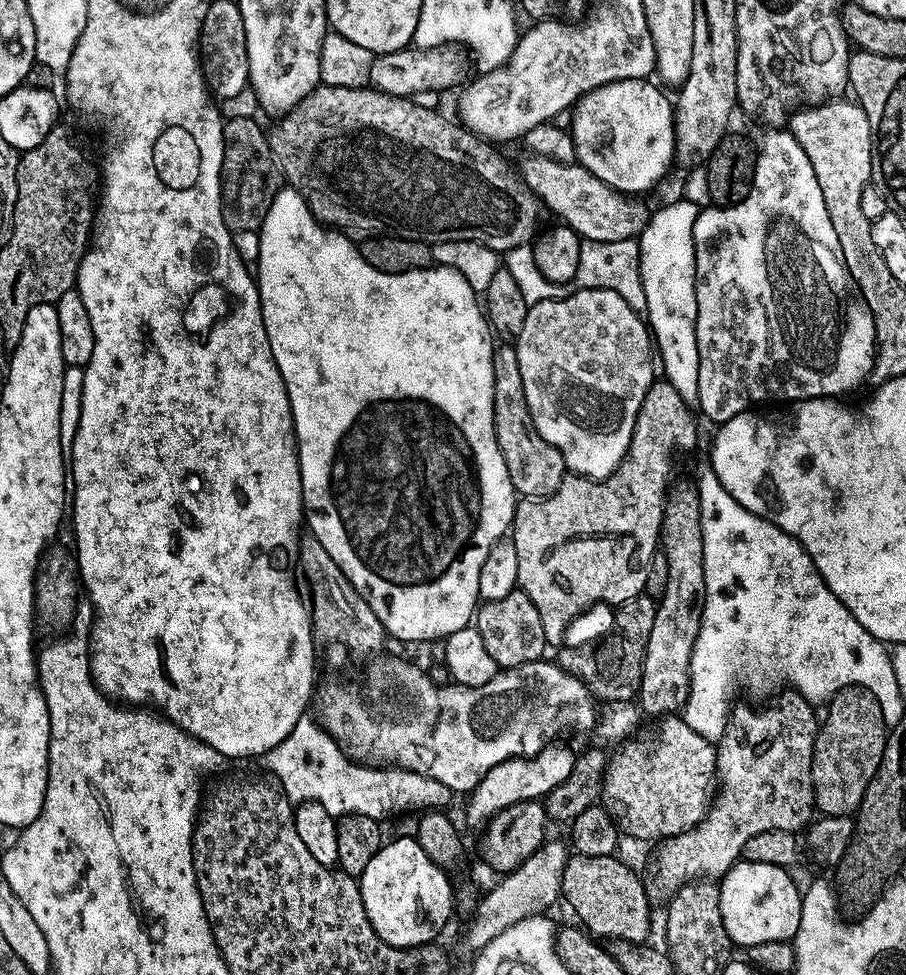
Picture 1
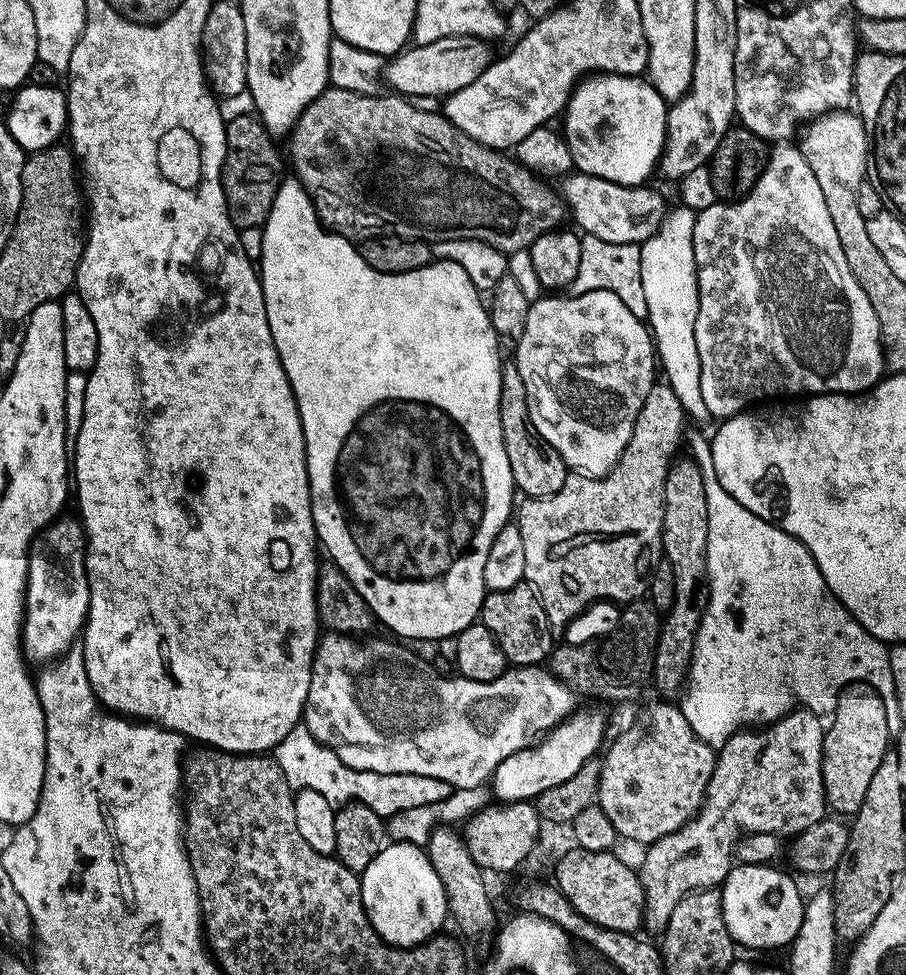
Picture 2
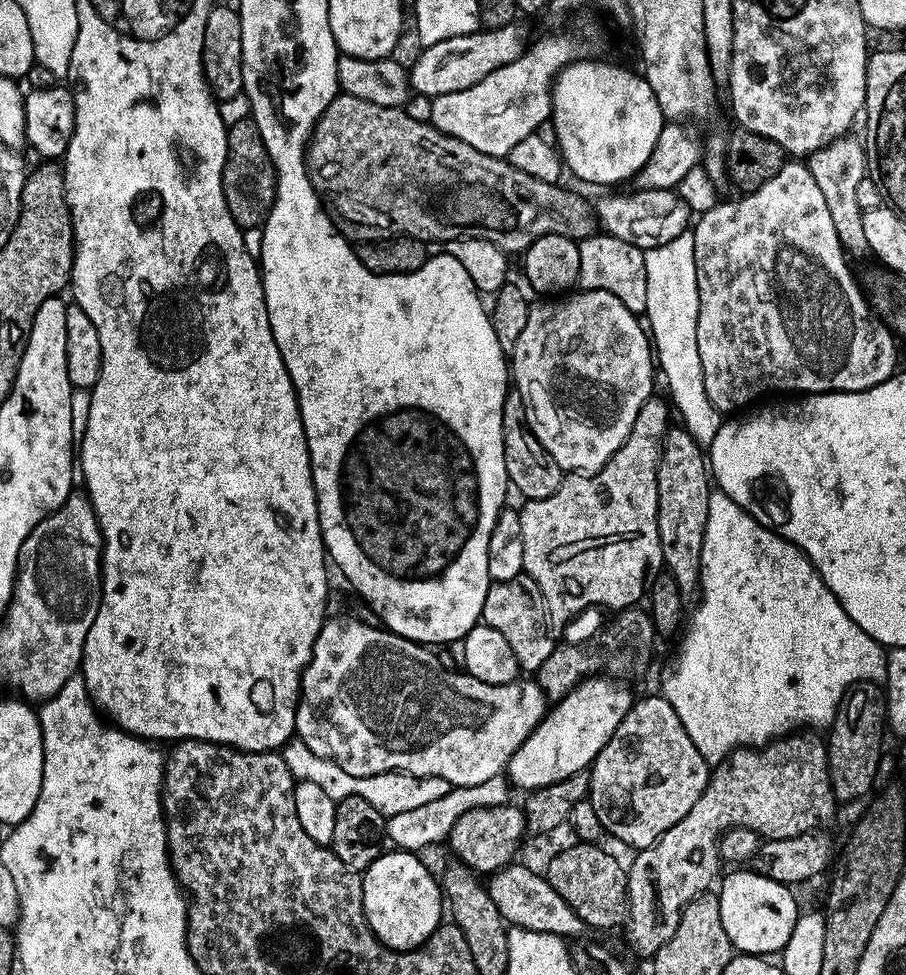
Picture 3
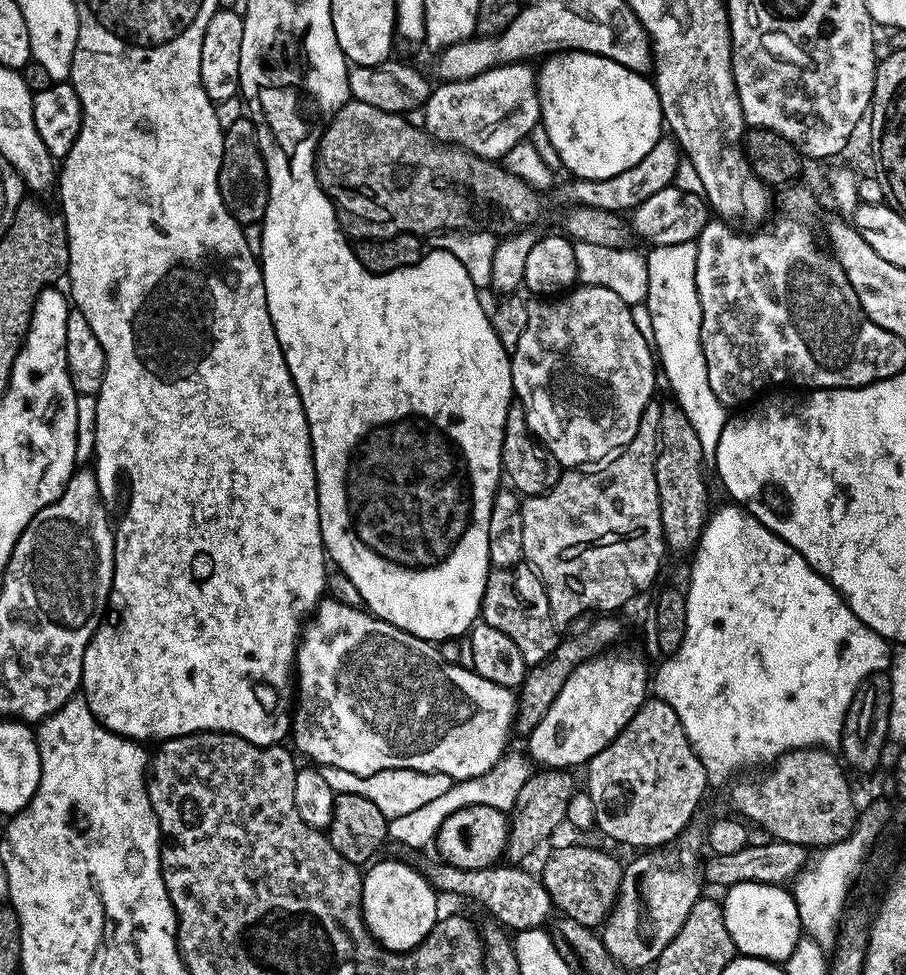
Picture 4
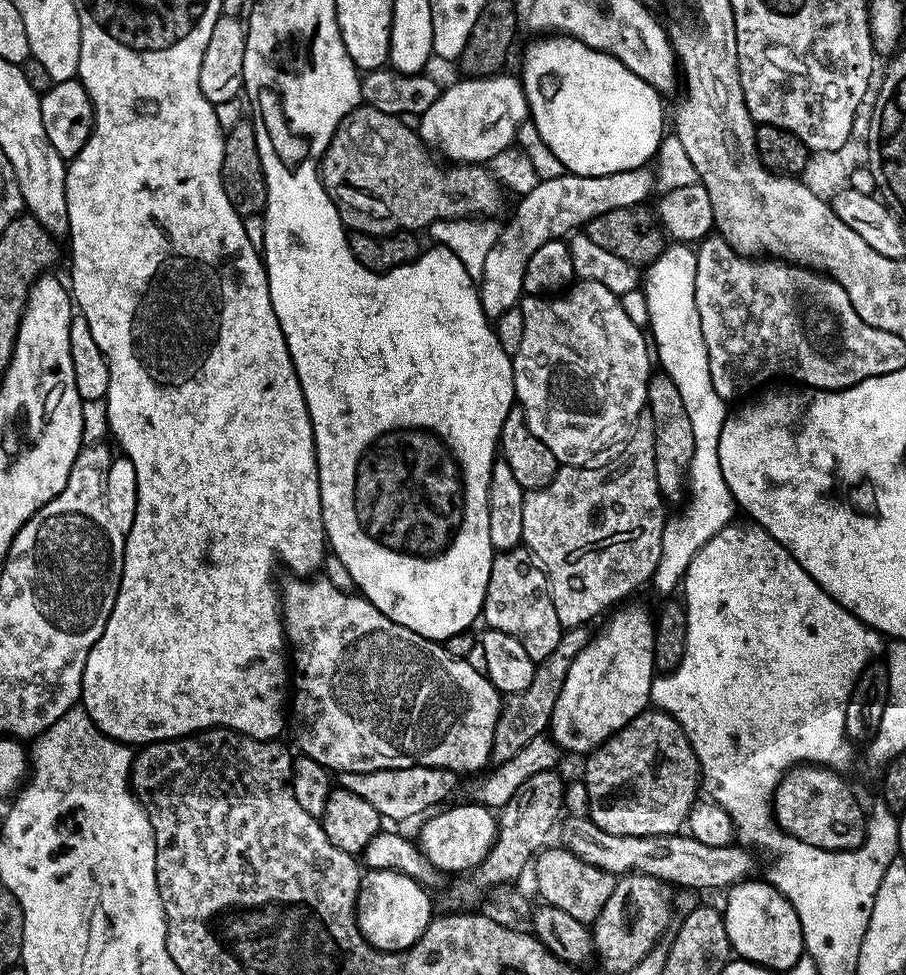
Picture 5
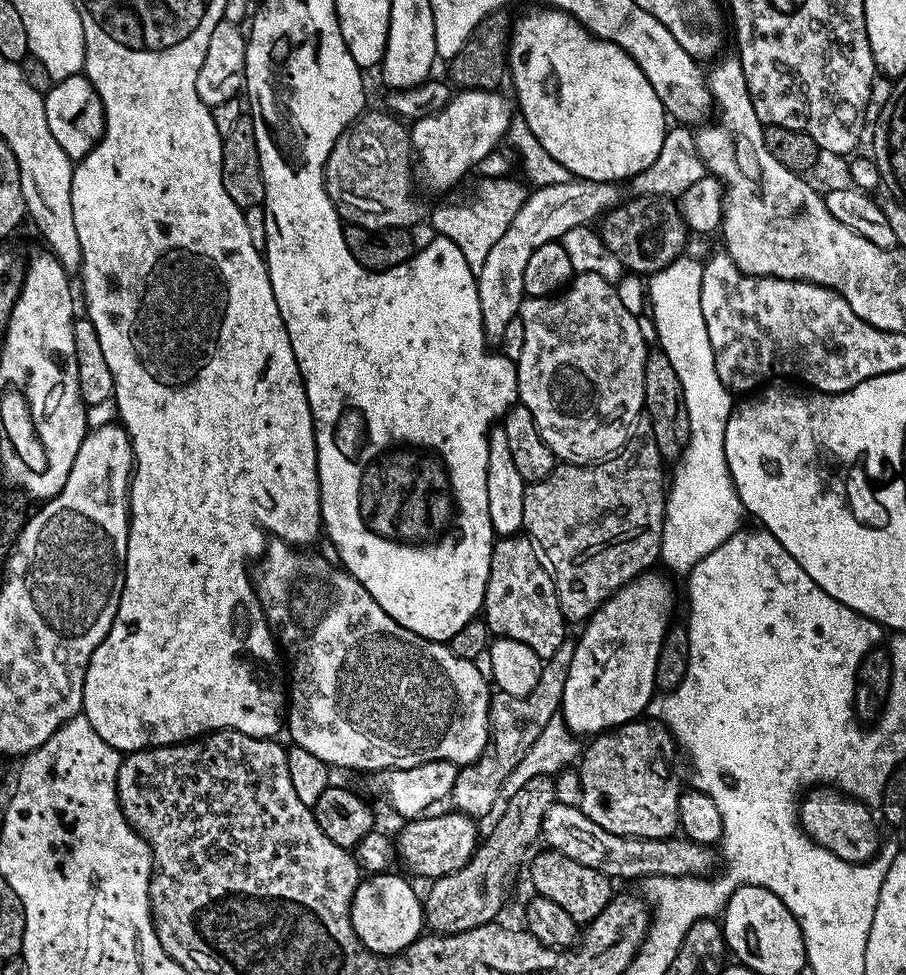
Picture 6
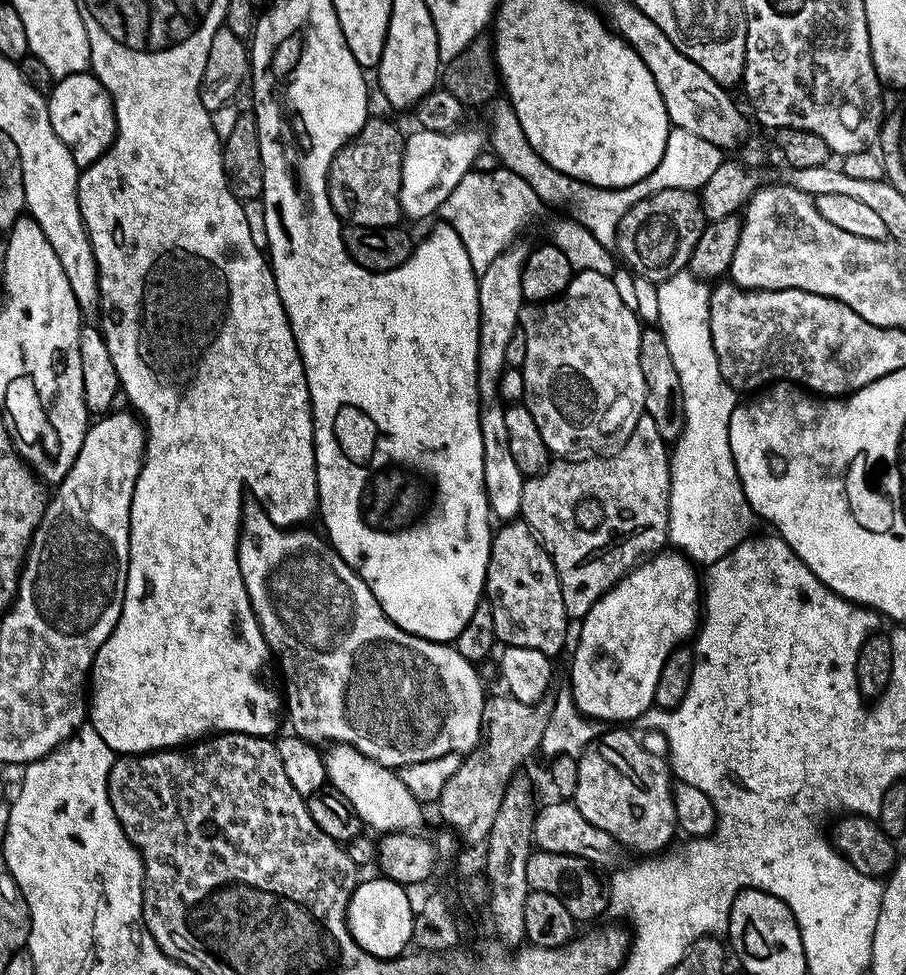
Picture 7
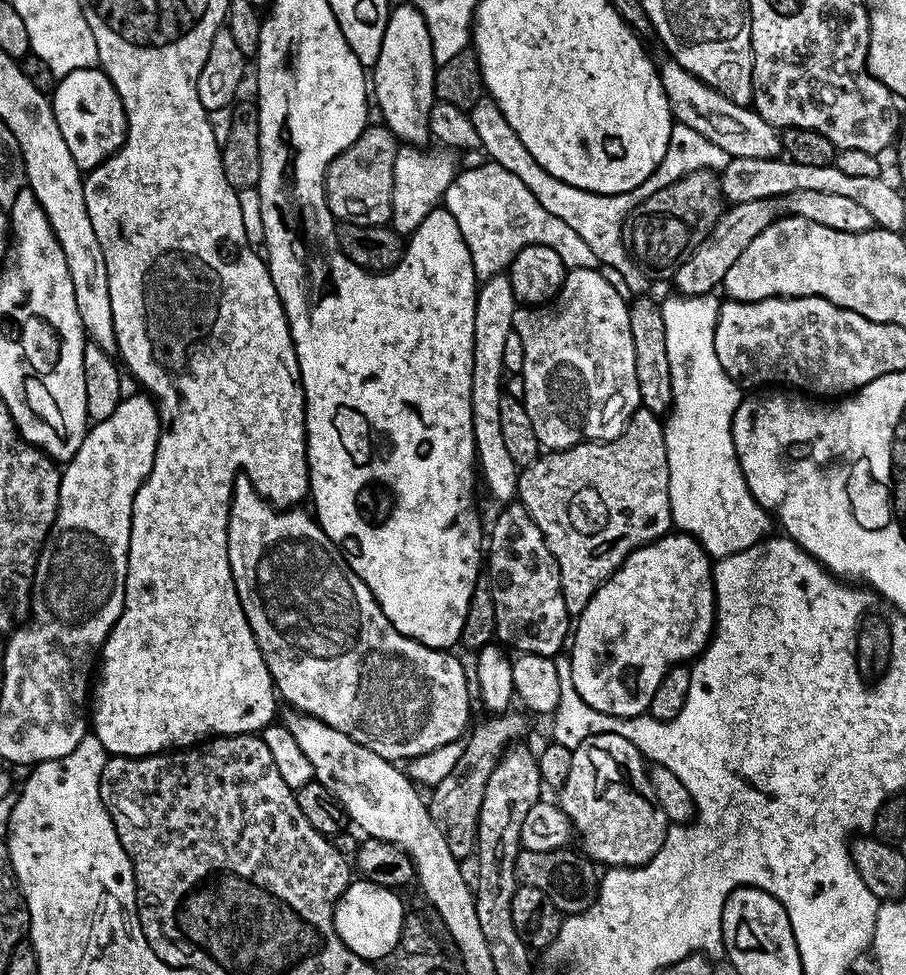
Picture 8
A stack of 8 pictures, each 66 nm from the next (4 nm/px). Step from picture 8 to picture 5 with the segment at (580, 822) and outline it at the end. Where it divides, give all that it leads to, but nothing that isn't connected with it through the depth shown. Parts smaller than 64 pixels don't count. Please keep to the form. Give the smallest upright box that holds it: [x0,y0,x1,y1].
[582,710,702,836]

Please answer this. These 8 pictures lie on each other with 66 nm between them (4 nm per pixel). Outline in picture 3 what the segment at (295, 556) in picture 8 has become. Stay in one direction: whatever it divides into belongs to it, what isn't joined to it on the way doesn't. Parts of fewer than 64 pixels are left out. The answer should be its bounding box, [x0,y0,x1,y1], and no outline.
[295,616,550,788]

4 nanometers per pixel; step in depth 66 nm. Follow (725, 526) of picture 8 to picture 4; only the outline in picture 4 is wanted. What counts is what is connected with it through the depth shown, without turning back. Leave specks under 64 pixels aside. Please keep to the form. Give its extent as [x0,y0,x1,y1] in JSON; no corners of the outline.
[646,242,730,457]

